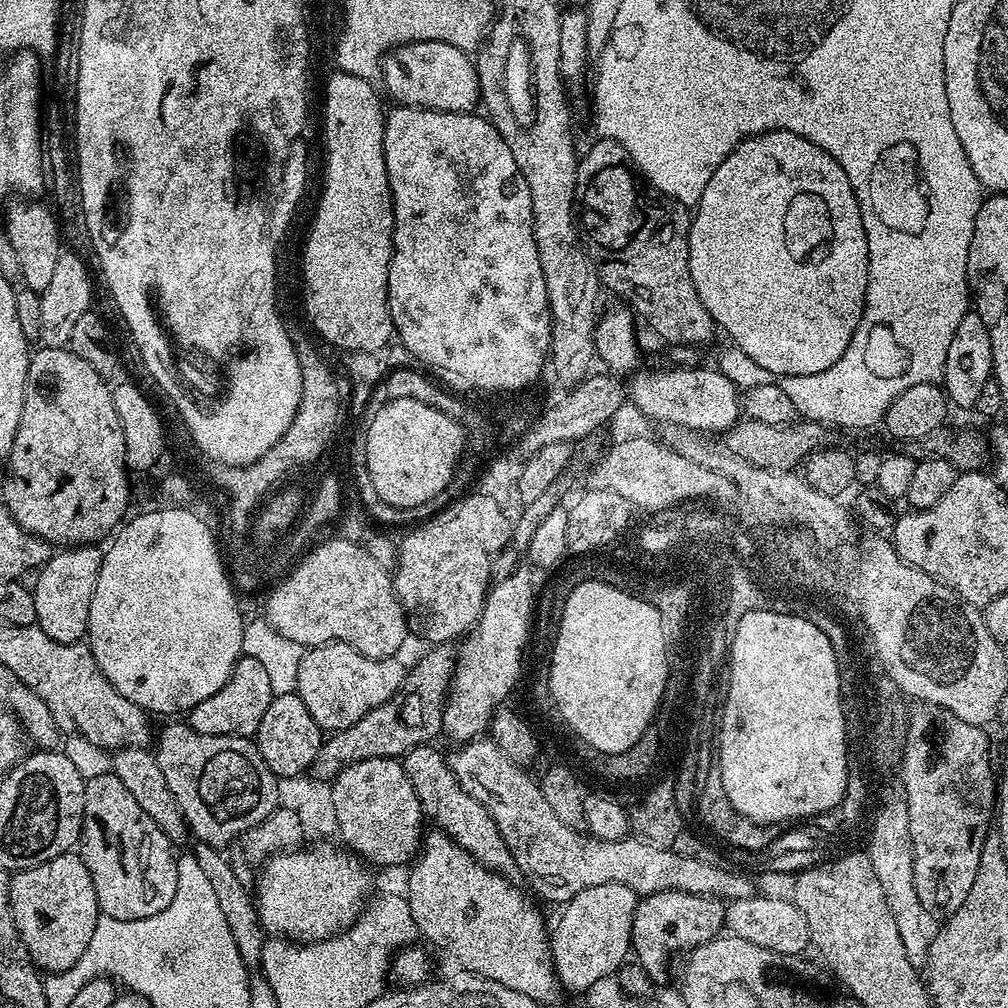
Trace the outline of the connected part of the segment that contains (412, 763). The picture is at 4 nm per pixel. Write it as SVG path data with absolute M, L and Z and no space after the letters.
M423 744L414 750L410 750L402 757L402 763L406 770L406 778L410 778L410 786L414 786L414 794L418 794L418 800L426 813L427 819L432 820L437 829L445 834L458 846L462 846L476 860L481 860L488 868L501 874L512 874L517 871L514 858L494 822L490 818L490 810L478 802L478 798L470 798L466 790L458 782L458 778L452 773L452 765L432 744Z

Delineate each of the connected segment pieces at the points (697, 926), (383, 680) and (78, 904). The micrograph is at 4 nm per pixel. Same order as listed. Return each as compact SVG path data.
M655 892L649 896L639 897L634 910L634 922L632 923L632 947L635 959L641 968L648 973L648 979L659 982L668 968L668 959L675 952L687 954L693 948L702 946L707 940L721 935L725 927L725 901L710 896L699 896L689 892Z
M321 644L305 651L298 666L296 695L306 702L306 710L325 733L341 732L358 722L371 710L382 706L404 686L405 665L395 658L375 660L366 658L349 644Z
M75 851L64 852L58 858L50 858L50 862L19 869L9 879L8 885L16 929L36 967L44 974L70 971L74 962L78 962L78 958L86 954L86 946L90 946L94 926L98 926L102 915L98 906L98 894L94 894L94 882L90 878L90 870L86 870L84 859Z

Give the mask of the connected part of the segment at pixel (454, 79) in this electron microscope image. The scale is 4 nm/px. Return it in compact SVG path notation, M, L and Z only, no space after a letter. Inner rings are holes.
M416 40L412 44L397 44L384 57L382 88L396 99L397 105L405 108L472 112L480 104L478 74L473 57L449 42Z

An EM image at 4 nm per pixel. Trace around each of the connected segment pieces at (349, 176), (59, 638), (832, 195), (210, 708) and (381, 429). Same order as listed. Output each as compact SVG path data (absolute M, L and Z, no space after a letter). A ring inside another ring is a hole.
M339 70L328 80L324 88L324 104L322 110L329 119L330 141L330 167L329 167L329 192L322 200L320 221L314 224L312 244L307 250L309 262L309 289L307 294L307 306L312 308L312 313L306 318L307 323L314 329L315 335L325 345L333 344L344 352L354 350L378 350L387 348L394 336L390 310L388 309L388 267L392 257L392 192L388 189L388 175L386 174L386 162L384 161L384 117L385 109L380 109L380 100L376 97L377 89L368 84L362 78L354 78L350 74Z
M68 546L57 551L38 571L38 586L32 592L35 627L41 628L54 642L75 644L88 634L90 602L94 598L94 586L98 586L98 574L102 570L104 552L96 546Z
M764 132L760 136L751 136L743 140L728 157L714 170L706 190L702 190L700 203L695 205L692 216L692 229L688 232L688 261L690 262L690 278L694 278L694 290L698 290L698 298L710 310L716 319L716 327L721 333L729 336L731 343L742 350L742 354L750 354L758 366L770 370L775 376L809 376L822 374L822 370L830 370L838 358L850 346L850 338L854 338L854 330L858 330L858 322L864 313L866 302L866 282L868 281L868 243L866 242L866 217L860 212L860 203L850 186L850 178L846 178L846 170L826 154L814 142L802 138L793 132Z
M241 655L226 686L222 686L218 694L202 698L202 702L198 702L198 706L194 706L187 713L186 722L198 734L252 738L255 737L258 726L262 726L262 717L266 715L266 706L270 706L272 697L270 678L266 674L266 669L255 658Z
M398 398L381 405L366 424L371 481L378 497L391 508L422 506L452 482L466 452L466 428L442 410L414 402L414 398Z

